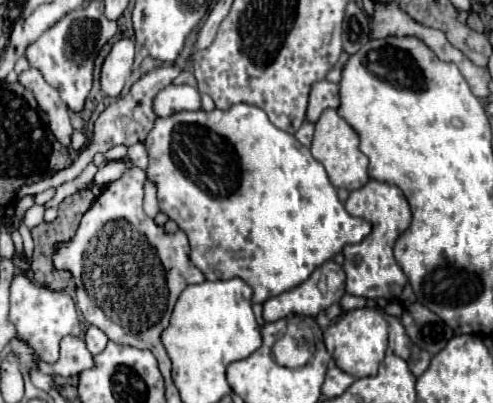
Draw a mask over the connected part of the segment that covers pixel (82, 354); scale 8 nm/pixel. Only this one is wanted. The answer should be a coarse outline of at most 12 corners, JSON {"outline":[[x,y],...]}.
{"outline":[[66,337],[60,343],[60,359],[40,371],[72,377],[94,365],[82,337]]}

